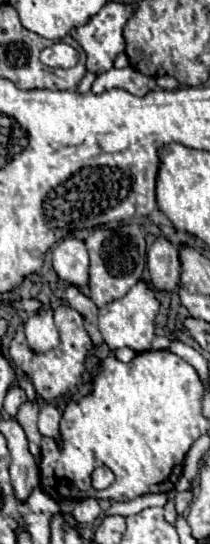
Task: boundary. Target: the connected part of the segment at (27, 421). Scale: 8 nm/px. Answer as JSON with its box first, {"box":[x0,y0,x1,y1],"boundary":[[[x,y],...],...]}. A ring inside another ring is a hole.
{"box":[16,402,42,456],"boundary":[[[26,402],[26,404],[22,404],[20,410],[18,410],[18,414],[16,414],[16,420],[18,420],[18,424],[24,428],[28,440],[29,451],[32,452],[34,456],[38,456],[42,439],[37,426],[38,404],[34,404],[34,402]]]}

